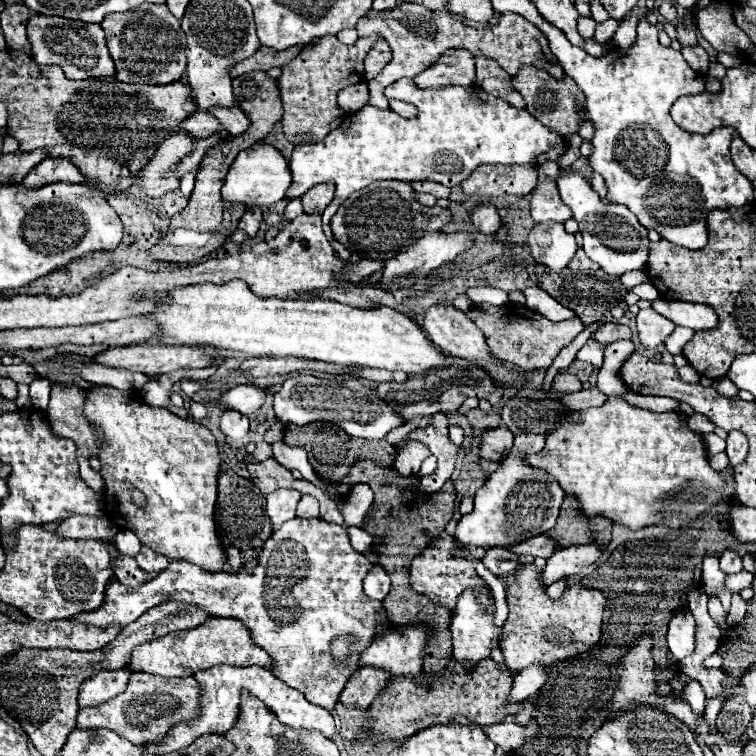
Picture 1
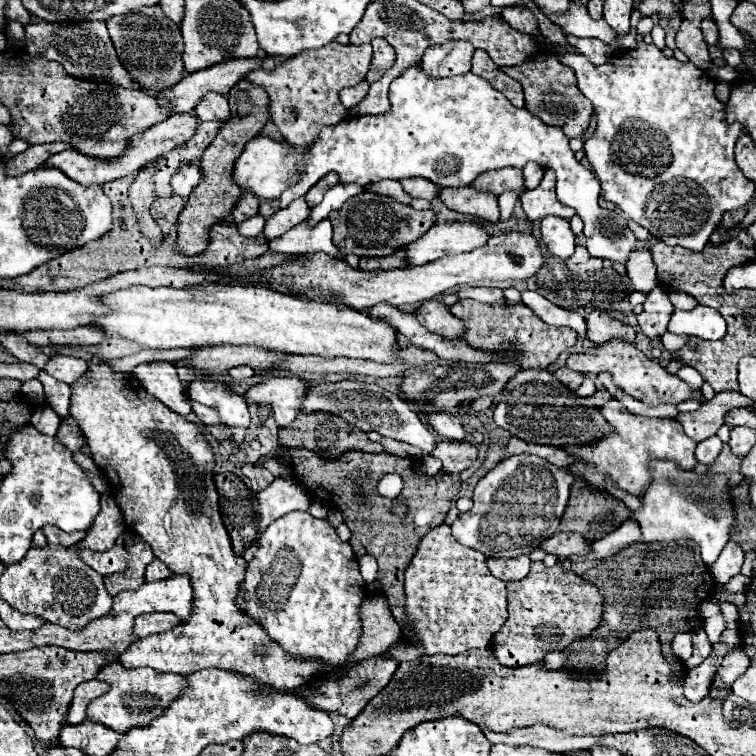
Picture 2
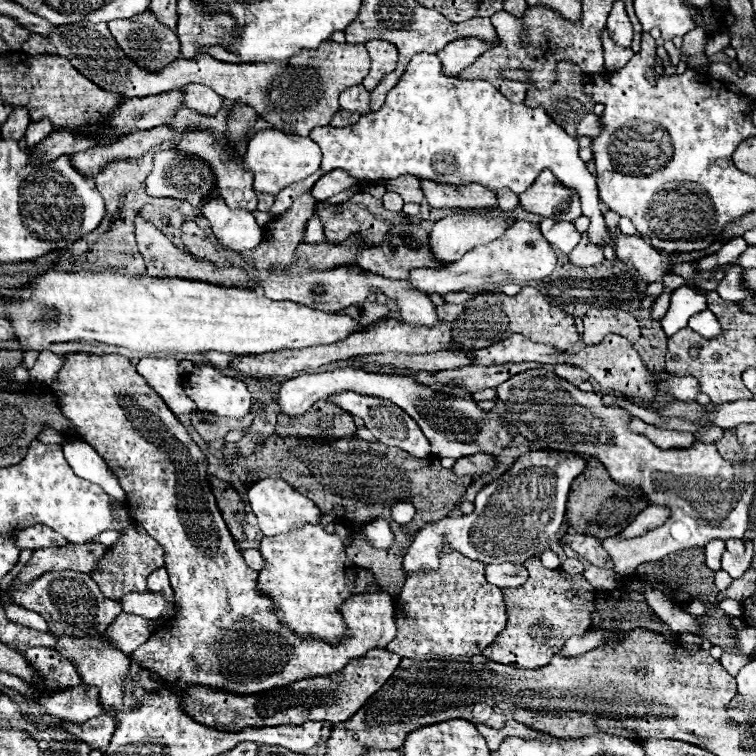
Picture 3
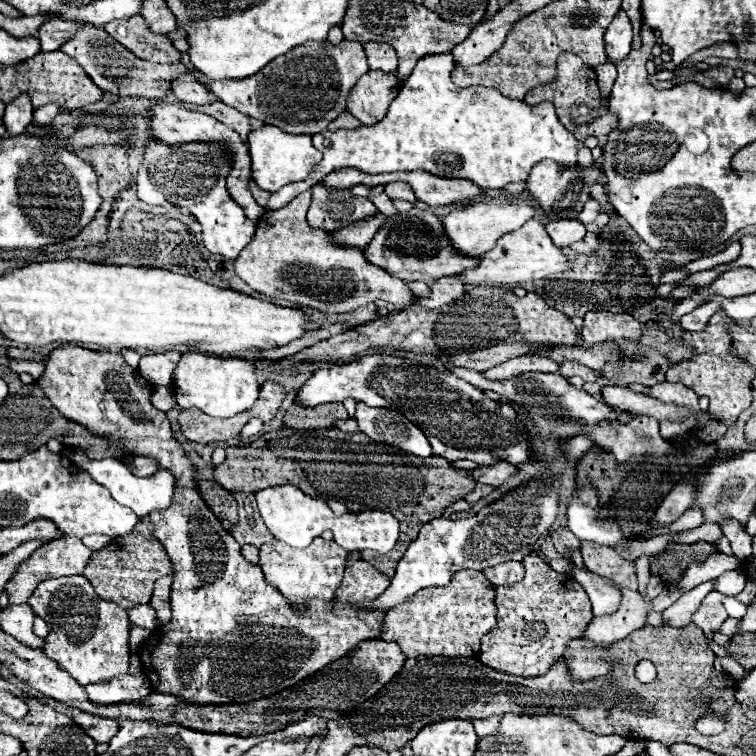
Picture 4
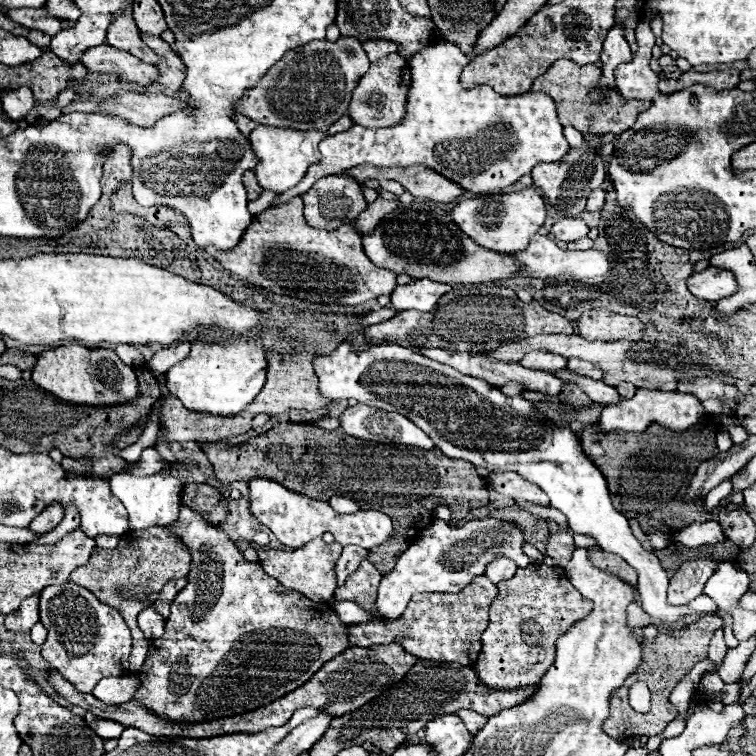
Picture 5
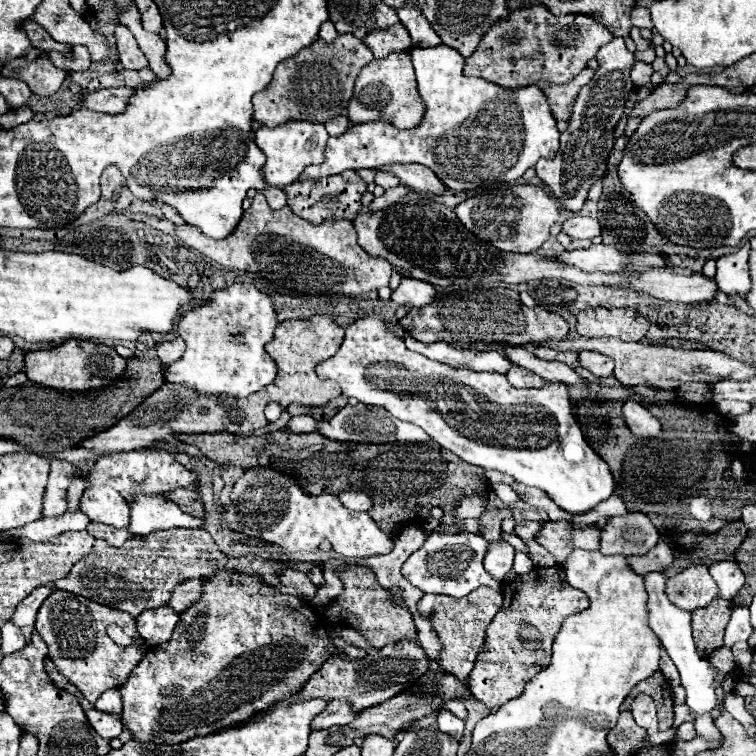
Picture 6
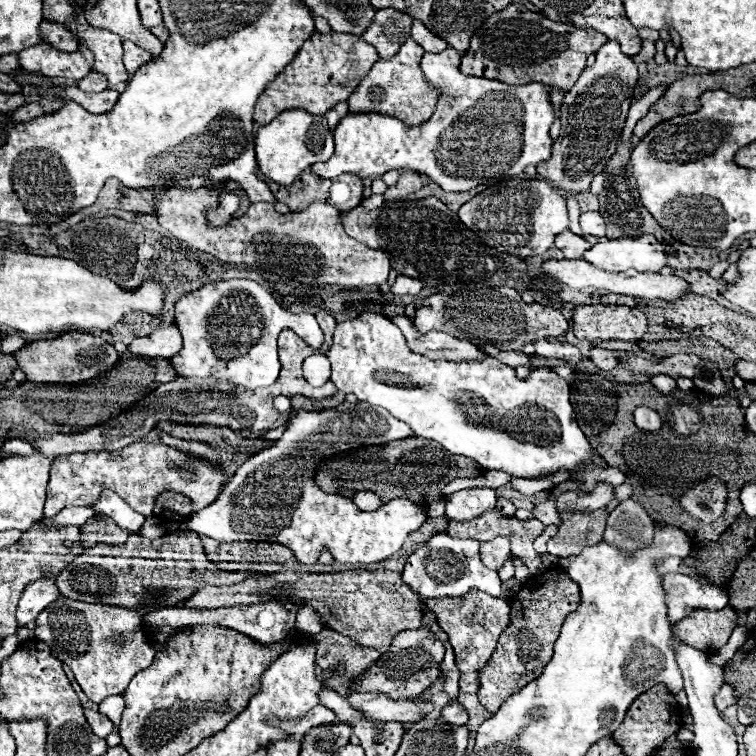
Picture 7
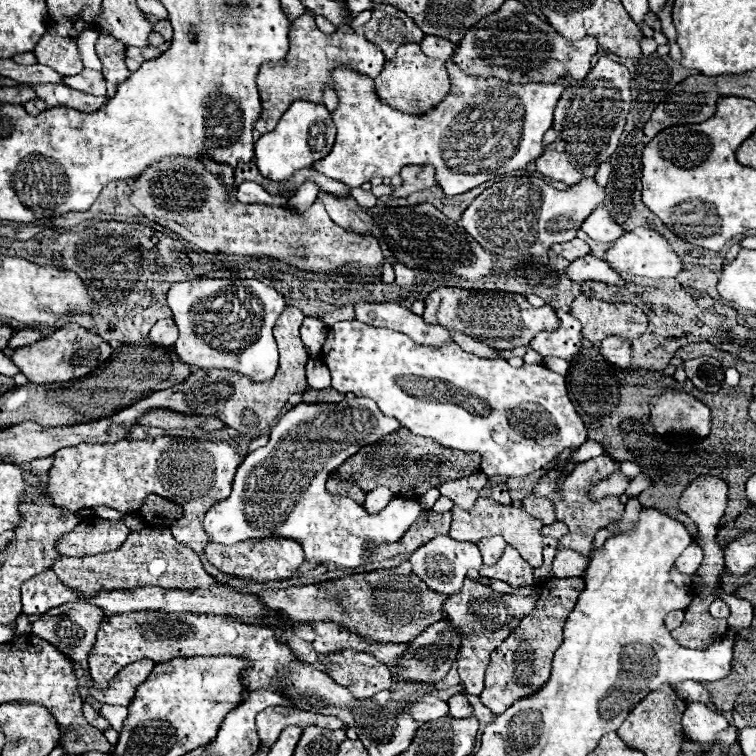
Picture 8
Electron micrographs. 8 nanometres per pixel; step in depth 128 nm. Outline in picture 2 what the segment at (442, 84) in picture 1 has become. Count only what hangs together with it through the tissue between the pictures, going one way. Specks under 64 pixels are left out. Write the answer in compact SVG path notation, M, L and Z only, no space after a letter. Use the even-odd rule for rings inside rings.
M446 42L440 46L432 46L424 52L422 70L426 72L426 76L432 78L452 78L468 74L472 66L472 52L474 46L462 42Z

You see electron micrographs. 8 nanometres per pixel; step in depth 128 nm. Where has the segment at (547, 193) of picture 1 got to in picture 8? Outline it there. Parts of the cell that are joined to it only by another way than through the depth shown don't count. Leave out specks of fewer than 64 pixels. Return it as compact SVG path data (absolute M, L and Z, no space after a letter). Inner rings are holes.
M604 52L582 82L566 86L554 112L554 130L558 132L558 138L548 144L544 154L536 160L536 170L540 174L568 186L596 174L598 166L618 148L624 120L630 112L630 78L628 68L614 62L610 54Z

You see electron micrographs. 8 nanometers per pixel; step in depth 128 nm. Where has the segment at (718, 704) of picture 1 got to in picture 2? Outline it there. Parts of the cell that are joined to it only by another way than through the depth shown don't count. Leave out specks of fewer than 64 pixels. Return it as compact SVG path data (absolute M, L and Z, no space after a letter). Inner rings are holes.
M736 648L734 652L730 652L722 666L718 668L714 680L712 680L712 688L710 688L710 696L712 698L726 698L730 694L730 688L734 684L734 680L738 676L742 676L750 666L750 659L742 652L742 648Z

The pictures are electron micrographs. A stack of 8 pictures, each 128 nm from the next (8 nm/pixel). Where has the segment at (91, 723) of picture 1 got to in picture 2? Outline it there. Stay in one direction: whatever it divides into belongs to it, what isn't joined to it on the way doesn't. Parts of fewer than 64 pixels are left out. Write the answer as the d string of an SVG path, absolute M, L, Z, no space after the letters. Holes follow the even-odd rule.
M120 662L110 664L108 668L102 668L102 672L98 672L96 678L110 682L110 692L106 692L106 696L90 702L90 706L86 708L86 720L98 720L106 728L116 730L120 734L124 734L136 726L150 724L156 718L160 718L168 710L168 706L178 698L182 688L186 688L186 684L188 684L186 678L178 676L178 674L154 672L150 668L126 670L126 668L122 668Z

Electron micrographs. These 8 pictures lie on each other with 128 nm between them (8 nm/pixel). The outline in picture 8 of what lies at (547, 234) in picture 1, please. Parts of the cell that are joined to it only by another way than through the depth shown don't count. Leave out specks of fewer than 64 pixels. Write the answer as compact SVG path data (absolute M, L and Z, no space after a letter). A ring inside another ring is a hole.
M597 207L584 222L582 230L598 242L615 242L627 231L614 222L606 207Z

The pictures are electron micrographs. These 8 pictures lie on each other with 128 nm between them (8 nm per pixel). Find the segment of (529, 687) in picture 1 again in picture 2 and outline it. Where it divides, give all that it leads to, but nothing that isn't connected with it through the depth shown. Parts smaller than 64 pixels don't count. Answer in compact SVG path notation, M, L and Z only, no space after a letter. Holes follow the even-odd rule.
M554 652L554 654L546 654L546 658L540 662L546 670L558 670L562 668L562 664L566 662L568 658L562 654L562 652Z

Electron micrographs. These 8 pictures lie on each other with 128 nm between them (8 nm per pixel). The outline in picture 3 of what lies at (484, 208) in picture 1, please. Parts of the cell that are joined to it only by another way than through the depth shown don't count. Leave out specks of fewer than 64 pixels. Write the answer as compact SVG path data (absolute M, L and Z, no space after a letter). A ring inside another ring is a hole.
M422 180L422 190L430 206L434 208L486 208L494 210L498 206L496 192L480 186L480 184L466 184L466 186L448 186L448 184L434 184Z

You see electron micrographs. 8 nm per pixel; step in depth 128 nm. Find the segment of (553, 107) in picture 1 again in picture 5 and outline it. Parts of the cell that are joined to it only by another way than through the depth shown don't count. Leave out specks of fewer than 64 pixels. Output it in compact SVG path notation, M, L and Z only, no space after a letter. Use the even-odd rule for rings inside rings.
M556 60L550 70L546 74L542 74L540 78L534 80L532 84L532 92L542 92L548 94L558 108L558 118L562 126L574 126L580 132L592 132L592 134L622 134L624 130L628 130L634 120L636 114L642 112L642 108L646 108L646 102L626 102L620 100L620 96L614 90L608 90L608 98L604 102L590 102L586 100L586 96L598 86L602 76L602 70L596 66L580 66L574 64L572 60Z

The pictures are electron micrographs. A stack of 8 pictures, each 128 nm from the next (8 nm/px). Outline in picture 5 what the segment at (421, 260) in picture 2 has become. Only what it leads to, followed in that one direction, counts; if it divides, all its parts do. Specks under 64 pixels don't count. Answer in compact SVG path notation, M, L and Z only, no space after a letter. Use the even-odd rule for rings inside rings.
M526 188L518 192L484 194L478 198L460 200L450 216L454 224L482 248L496 252L518 252L518 248L526 248L530 236L544 224L546 204L536 188Z

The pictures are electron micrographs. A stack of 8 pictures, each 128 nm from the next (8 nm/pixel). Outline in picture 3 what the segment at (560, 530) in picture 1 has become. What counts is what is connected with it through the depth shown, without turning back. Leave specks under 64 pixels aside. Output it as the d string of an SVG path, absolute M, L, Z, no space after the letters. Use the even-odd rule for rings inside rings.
M588 458L582 476L578 476L570 488L566 524L574 530L582 530L582 534L590 534L598 540L604 540L608 536L616 536L618 532L622 532L622 528L626 528L626 524L630 524L630 520L634 520L634 516L644 508L646 502L638 502L638 494L618 486L608 476L606 468L602 468L598 458Z

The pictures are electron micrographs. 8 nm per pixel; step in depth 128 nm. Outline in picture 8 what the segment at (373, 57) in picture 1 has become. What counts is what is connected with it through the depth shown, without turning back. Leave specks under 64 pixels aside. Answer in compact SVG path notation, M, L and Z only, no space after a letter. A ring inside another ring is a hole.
M380 4L372 10L372 18L362 26L362 34L376 44L386 58L392 58L396 48L408 42L420 42L424 32L410 16L394 6Z

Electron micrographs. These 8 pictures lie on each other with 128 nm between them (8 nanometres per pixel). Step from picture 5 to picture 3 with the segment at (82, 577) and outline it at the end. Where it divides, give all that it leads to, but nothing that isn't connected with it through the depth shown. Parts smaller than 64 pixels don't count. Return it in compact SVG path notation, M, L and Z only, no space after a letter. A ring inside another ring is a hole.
M132 524L130 528L126 528L120 536L120 540L108 548L106 556L100 562L100 570L92 572L90 576L98 582L100 590L104 592L106 598L110 600L120 600L124 594L128 592L144 592L146 590L146 576L150 576L150 572L158 570L164 566L164 550L162 546L152 540L142 526Z

